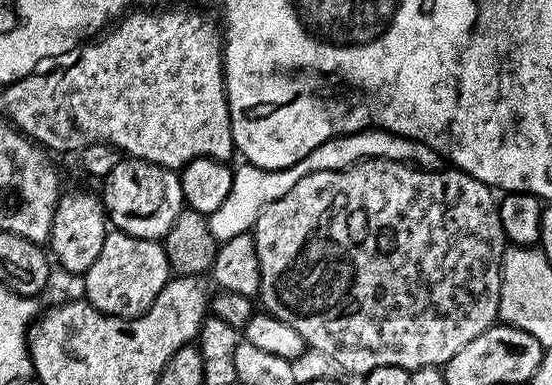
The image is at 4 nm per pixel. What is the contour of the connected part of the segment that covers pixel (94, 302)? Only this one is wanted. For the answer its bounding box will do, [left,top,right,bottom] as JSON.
[84,229,171,318]

